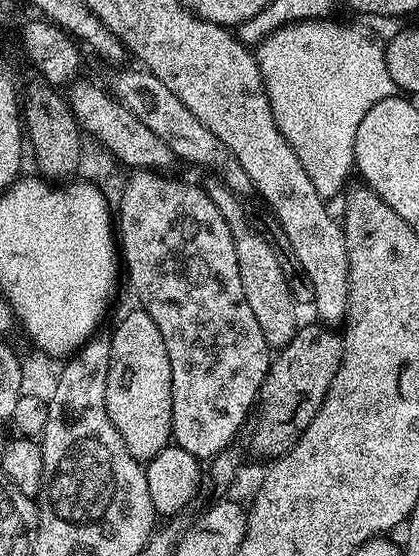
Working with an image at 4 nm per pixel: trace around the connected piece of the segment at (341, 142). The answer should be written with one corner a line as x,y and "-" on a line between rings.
332,18
301,19
277,27
254,51
275,122
297,152
301,166
309,180
313,180
313,188
317,188
325,200
332,200
339,193
340,197
345,190
343,181
356,169
354,141
365,114
378,101
397,94
393,76
389,76
389,68
385,66
384,39
379,39
378,32
371,26
362,26
359,22
334,22

